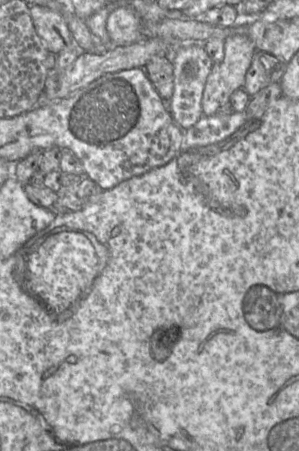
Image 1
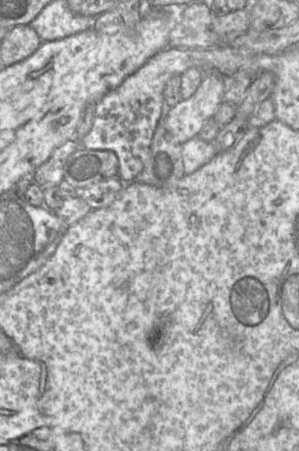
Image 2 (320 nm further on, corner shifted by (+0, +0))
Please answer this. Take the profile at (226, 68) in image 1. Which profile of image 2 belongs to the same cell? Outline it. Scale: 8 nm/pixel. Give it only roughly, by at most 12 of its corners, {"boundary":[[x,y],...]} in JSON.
{"boundary":[[224,75],[203,79],[191,97],[167,109],[179,144],[196,137],[223,101]]}

